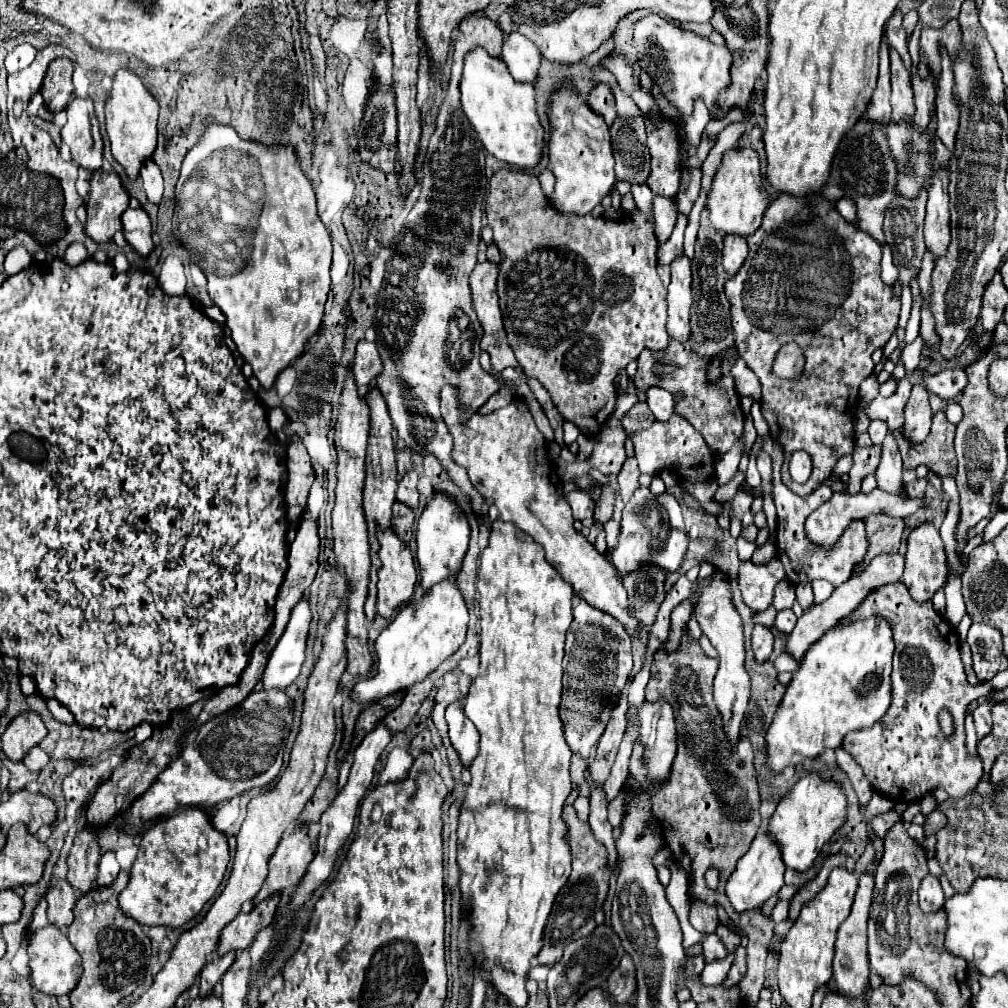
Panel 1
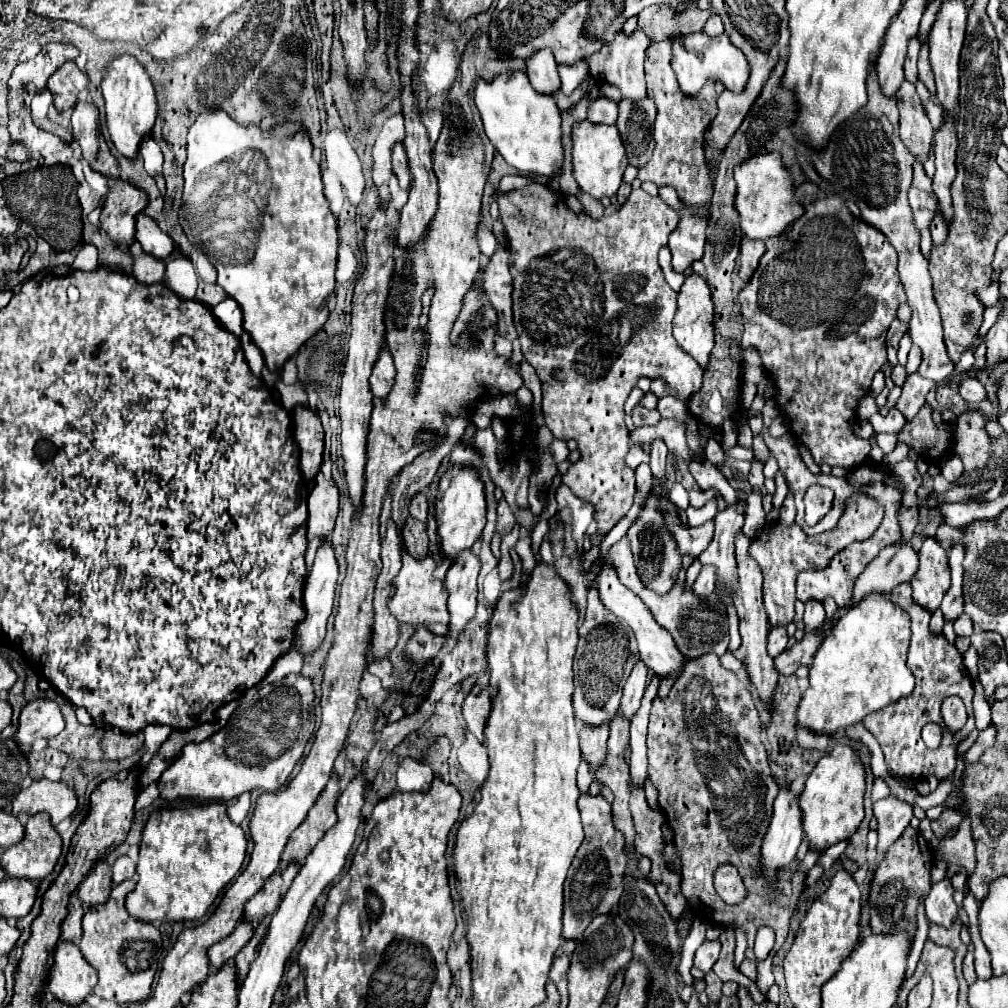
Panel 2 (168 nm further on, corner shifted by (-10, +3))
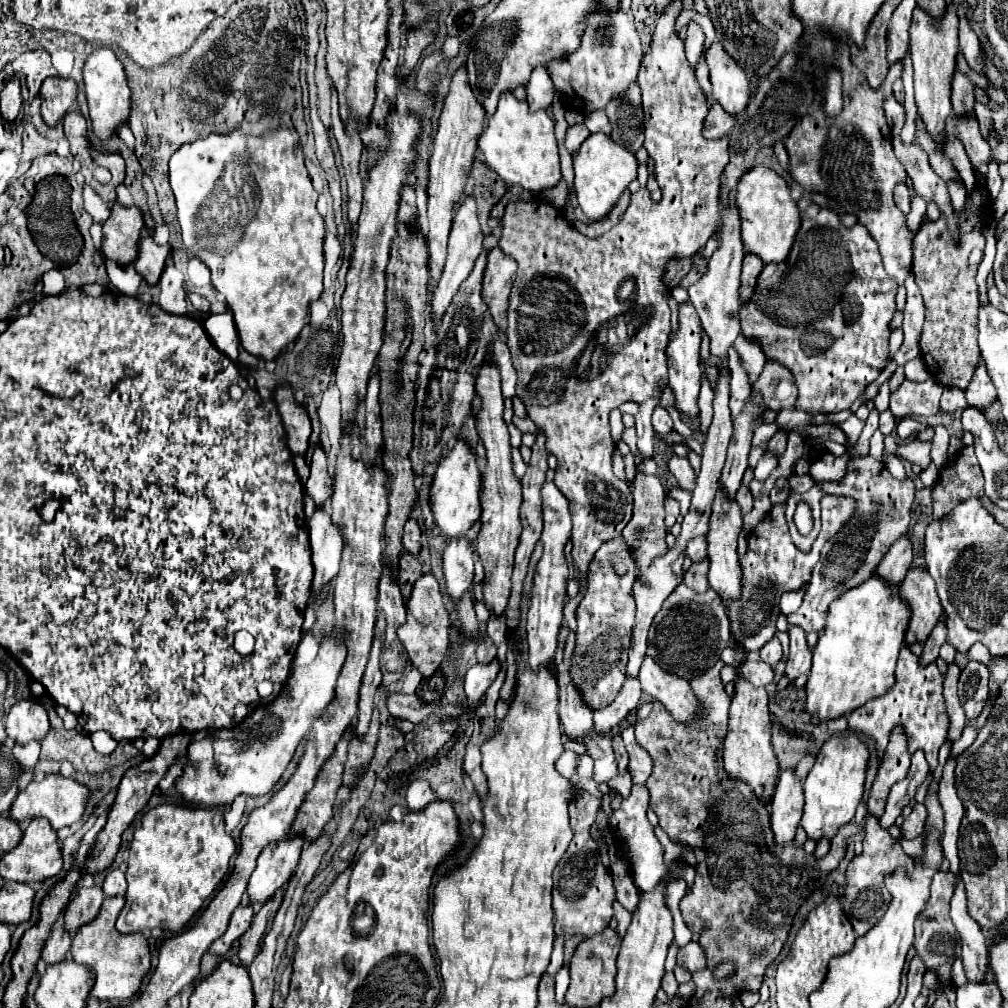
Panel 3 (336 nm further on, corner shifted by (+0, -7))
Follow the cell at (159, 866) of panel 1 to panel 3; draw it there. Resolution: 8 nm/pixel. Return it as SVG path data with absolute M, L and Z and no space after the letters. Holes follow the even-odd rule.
M164 803L150 809L130 843L126 905L116 929L120 933L144 933L154 927L180 931L220 885L234 853L236 843L224 831L220 809L188 807L186 803Z

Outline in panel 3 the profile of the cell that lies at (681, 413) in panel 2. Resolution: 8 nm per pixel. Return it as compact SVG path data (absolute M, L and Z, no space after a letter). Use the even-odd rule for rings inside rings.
M656 407L654 415L652 415L652 425L654 425L656 433L662 437L672 431L672 417L668 415L668 411L664 407Z

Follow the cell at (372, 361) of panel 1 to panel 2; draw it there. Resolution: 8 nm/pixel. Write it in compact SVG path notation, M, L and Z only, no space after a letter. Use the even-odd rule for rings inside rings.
M382 349L380 355L378 355L378 361L374 363L372 377L370 377L372 393L376 397L384 399L388 395L388 391L392 389L392 385L394 385L394 375L396 375L396 367L394 367L392 355L386 349Z

